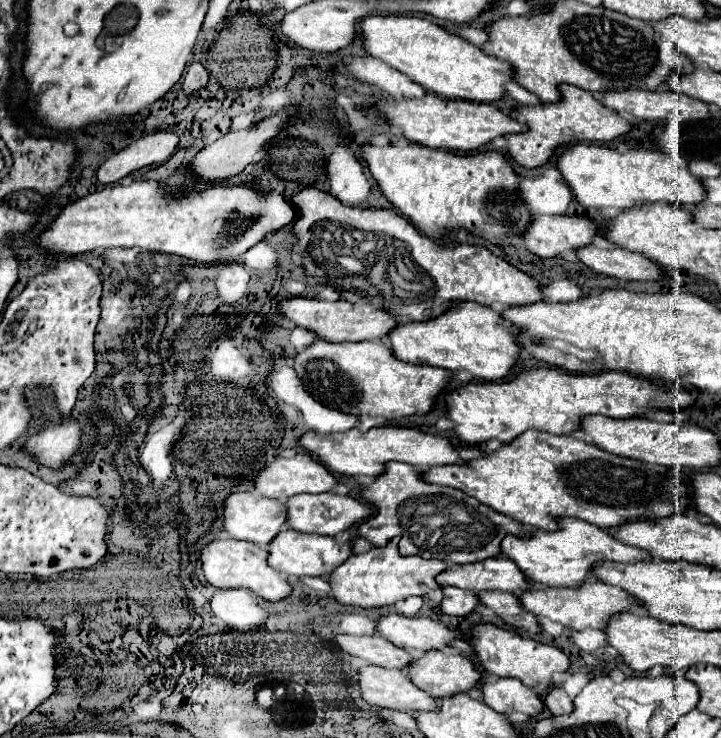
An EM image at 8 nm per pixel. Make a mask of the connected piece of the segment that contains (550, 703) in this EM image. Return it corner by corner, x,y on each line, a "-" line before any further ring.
554,687
554,689
546,695
544,703
546,703
546,707
552,711
552,715
562,715
562,713
566,715
566,713
574,711
574,703
570,701
570,697
566,695
566,691
564,691
562,687

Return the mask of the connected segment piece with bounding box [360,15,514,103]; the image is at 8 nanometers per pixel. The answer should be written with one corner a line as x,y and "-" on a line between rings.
370,15
362,19
360,25
364,45
370,55
408,75
426,91
444,95
446,99
494,103
506,95
504,85
508,81
514,81
514,67
510,63
486,55
480,47
448,33
426,17

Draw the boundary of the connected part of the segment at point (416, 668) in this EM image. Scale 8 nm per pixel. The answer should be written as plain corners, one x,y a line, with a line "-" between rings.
444,651
424,653
406,669
406,675
434,699
468,693
480,681
480,673
468,657

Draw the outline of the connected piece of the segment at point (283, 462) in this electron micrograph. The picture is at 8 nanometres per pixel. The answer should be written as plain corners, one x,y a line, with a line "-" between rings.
298,451
292,457
282,457
280,455
272,463
268,463
260,471
260,475
254,479
254,493
286,503
294,495
300,495
300,493
326,493
326,491
332,491
336,485
338,485
338,479
334,477
334,473
328,467
324,467
310,453

